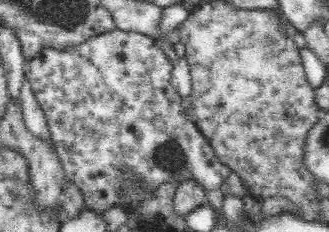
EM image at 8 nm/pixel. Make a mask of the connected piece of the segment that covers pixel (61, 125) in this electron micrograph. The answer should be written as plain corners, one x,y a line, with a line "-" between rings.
122,29
114,30
114,32
104,34
104,36
90,38
84,44
80,44
77,50
61,53
58,50
45,49
31,59
28,78
32,84
33,92
40,106
43,108
50,135
56,141
56,145
58,145
58,153
60,153
60,159
62,159
66,177
74,180
76,185
80,187
85,204
92,205
92,207
96,207
96,209
104,212
108,212
110,208
117,206
115,194
117,193
117,188
121,185
119,184
119,180
122,179
123,181
123,178
129,175
130,171
134,171
134,175
138,175
138,177
146,177
156,187
164,179
168,180
170,177
178,177
180,180
196,177
206,185
206,190
213,190
220,187
221,184
224,184
232,176
230,166
222,162
222,159
218,157
210,141
202,134
198,126
190,120
188,112
186,112
186,105
184,105
184,97
180,96
178,90
172,84
172,70
174,70
174,61
158,41
155,41
153,38
150,38
150,35
140,31
125,31

